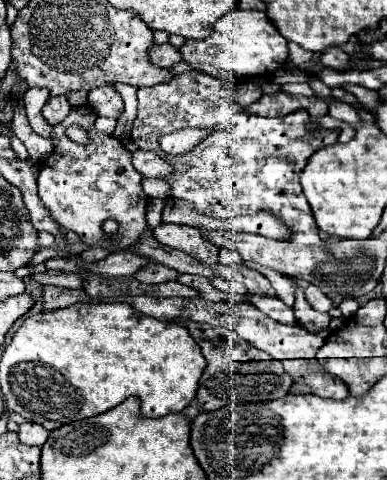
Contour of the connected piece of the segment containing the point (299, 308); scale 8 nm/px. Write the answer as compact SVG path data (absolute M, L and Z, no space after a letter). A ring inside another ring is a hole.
M298 286L296 290L296 304L294 304L294 316L296 320L300 320L300 326L308 332L320 332L326 330L330 326L330 316L324 312L316 312L314 308L310 308L310 304L304 298L304 288Z

